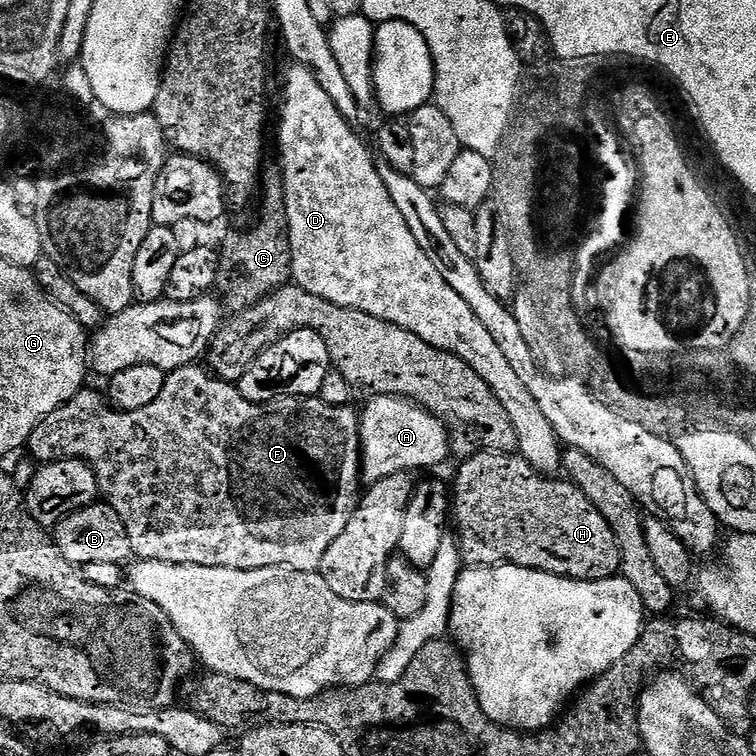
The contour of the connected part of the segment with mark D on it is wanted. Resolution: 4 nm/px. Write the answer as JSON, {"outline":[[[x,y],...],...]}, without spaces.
{"outline":[[[297,63],[291,67],[284,80],[279,163],[284,174],[295,287],[326,298],[326,302],[394,322],[418,334],[422,342],[465,360],[502,402],[512,423],[518,455],[544,476],[555,477],[564,463],[565,449],[554,426],[510,367],[490,330],[450,290],[446,278],[434,270],[426,250],[418,246],[418,238],[410,234],[406,218],[402,218],[376,169],[373,149],[364,145],[311,70]]]}

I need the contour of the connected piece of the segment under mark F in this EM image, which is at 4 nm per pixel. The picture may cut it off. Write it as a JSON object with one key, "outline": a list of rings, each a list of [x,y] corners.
{"outline":[[[199,363],[187,364],[176,368],[164,377],[162,394],[150,402],[150,406],[142,406],[142,410],[120,412],[108,403],[103,395],[81,390],[77,396],[70,398],[54,414],[42,418],[30,434],[26,452],[32,460],[41,465],[51,464],[53,460],[84,460],[92,465],[96,481],[100,487],[100,496],[111,508],[122,510],[126,534],[130,534],[130,546],[133,557],[154,562],[170,562],[171,564],[193,564],[194,566],[218,566],[230,570],[258,570],[278,566],[293,568],[303,572],[314,572],[319,569],[326,550],[330,550],[330,542],[346,530],[346,522],[354,514],[356,505],[362,495],[362,461],[360,459],[360,415],[355,407],[343,404],[330,406],[330,402],[321,400],[319,396],[283,396],[265,404],[246,402],[242,398],[236,384],[228,384],[219,380],[207,367]]]}

